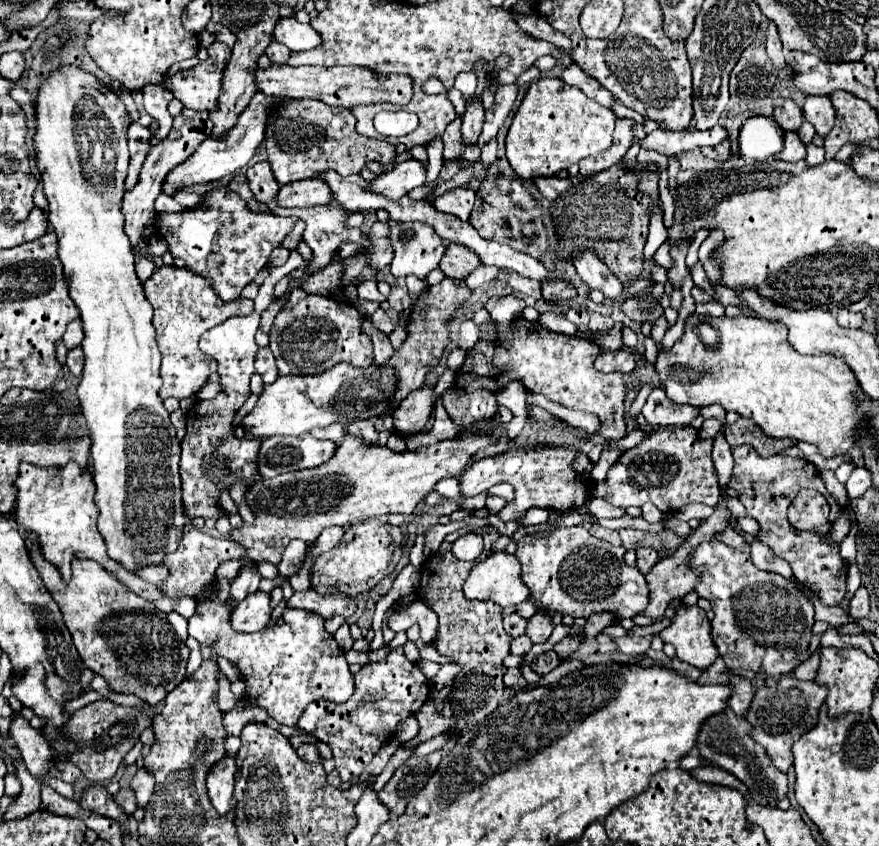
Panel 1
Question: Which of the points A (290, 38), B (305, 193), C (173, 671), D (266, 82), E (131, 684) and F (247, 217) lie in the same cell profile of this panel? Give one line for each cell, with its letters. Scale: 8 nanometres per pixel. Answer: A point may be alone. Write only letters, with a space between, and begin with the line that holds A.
A
B
C E
D
F

